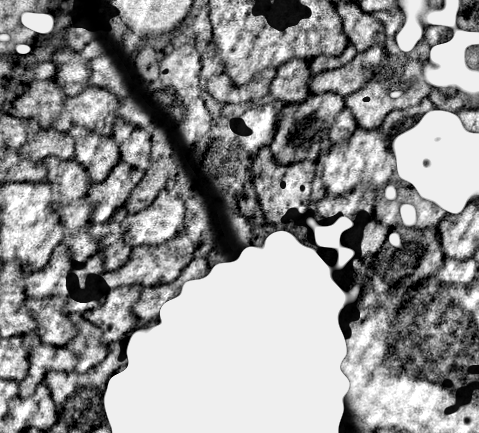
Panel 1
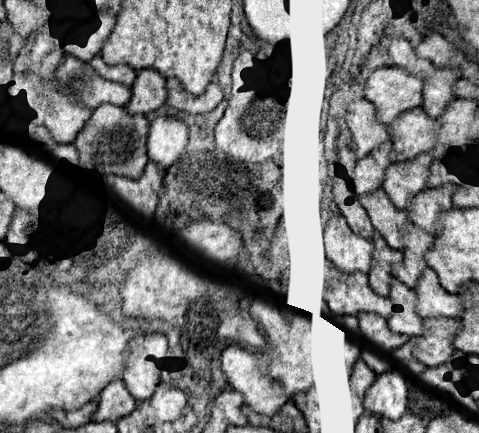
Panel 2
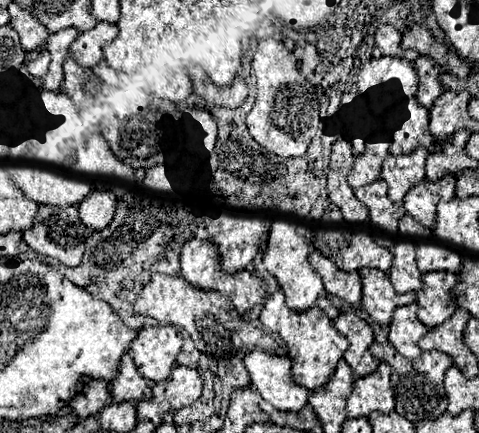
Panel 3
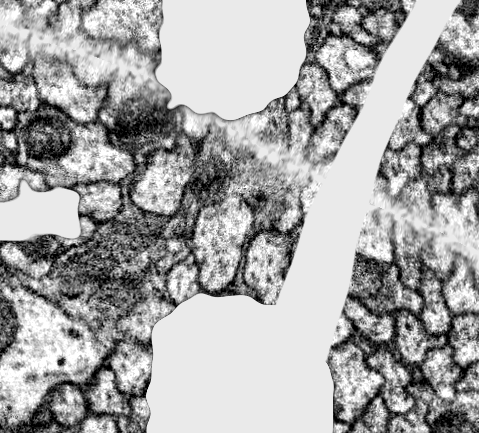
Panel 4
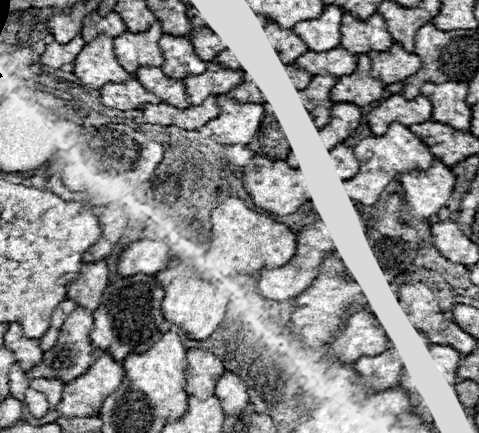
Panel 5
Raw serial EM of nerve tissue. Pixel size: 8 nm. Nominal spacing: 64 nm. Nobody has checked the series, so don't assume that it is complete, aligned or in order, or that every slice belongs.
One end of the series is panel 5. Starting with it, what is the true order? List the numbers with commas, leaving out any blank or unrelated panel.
5, 4, 3, 2, 1

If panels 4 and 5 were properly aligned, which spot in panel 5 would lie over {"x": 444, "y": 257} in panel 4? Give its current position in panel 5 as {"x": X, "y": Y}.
{"x": 291, "y": 40}

